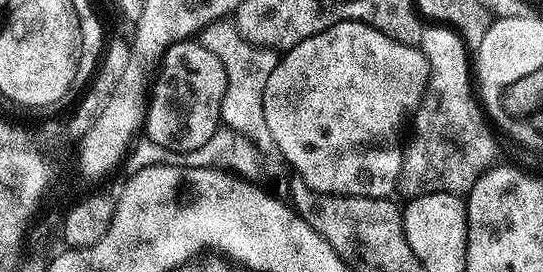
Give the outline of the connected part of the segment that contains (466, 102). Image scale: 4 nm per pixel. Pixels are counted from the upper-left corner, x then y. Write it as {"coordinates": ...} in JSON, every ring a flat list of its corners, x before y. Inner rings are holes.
{"coordinates":[[441,25,423,26,417,46,428,61,430,76,422,104,412,116,414,136,411,139,409,136,402,152,402,176,398,178,398,187,406,197,432,193,462,197,495,162,495,132,476,102,472,90,472,59,466,56,468,48,458,32]]}

